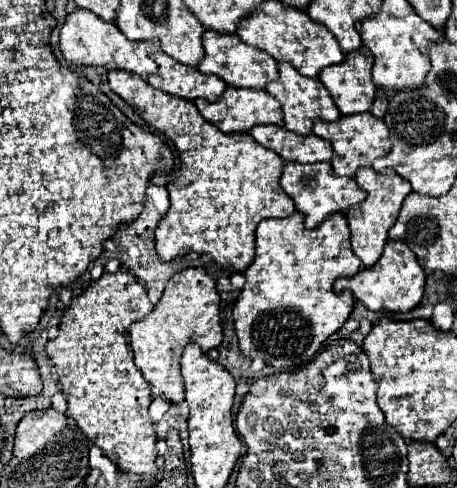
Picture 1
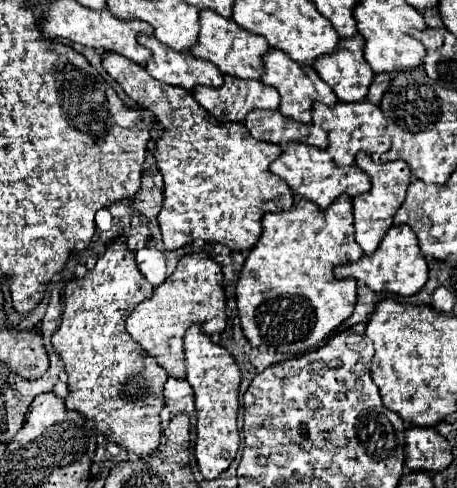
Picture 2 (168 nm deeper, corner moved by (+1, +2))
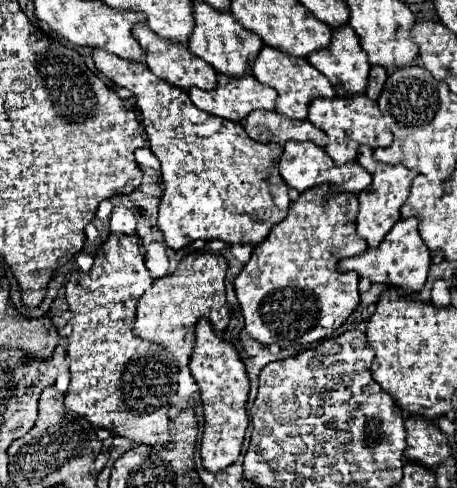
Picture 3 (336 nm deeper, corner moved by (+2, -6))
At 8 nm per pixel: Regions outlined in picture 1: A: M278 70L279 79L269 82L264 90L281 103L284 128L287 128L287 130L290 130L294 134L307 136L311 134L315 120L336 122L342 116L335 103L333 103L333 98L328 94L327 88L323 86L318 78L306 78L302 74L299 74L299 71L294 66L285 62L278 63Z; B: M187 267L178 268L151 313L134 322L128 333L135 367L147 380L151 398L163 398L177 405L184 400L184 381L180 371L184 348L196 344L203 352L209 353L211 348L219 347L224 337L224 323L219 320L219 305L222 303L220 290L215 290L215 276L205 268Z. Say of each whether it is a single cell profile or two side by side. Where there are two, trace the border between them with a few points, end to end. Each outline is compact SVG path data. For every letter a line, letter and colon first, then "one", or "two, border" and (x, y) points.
A: one
B: one

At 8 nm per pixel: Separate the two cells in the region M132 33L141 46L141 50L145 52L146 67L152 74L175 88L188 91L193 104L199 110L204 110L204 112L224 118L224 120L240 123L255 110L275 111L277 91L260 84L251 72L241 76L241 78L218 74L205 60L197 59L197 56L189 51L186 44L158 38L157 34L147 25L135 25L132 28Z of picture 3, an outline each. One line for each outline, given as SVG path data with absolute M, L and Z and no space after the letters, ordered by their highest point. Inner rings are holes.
M135 25L132 28L132 33L141 46L141 50L145 52L146 67L160 80L186 91L194 87L201 90L213 90L217 86L217 71L210 67L210 64L206 63L205 60L197 59L197 56L189 51L186 44L178 44L158 38L157 34L147 25Z
M247 73L241 78L233 78L222 74L217 75L217 86L213 90L201 90L194 87L188 90L189 97L199 110L204 110L212 116L224 118L233 122L240 122L255 110L275 111L277 91L274 88L260 84L252 75Z

